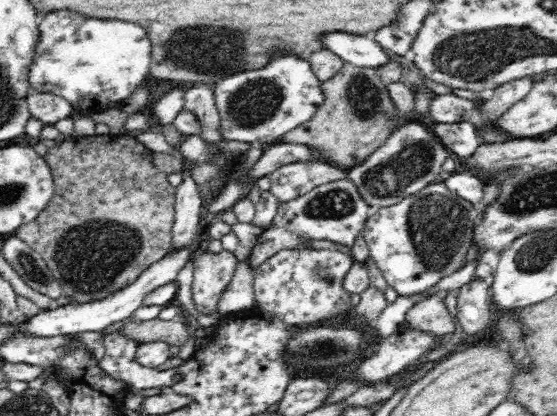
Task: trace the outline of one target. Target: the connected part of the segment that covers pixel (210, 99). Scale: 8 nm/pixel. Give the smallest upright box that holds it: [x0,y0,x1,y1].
[184,84,224,143]

